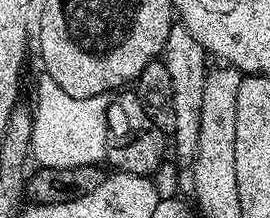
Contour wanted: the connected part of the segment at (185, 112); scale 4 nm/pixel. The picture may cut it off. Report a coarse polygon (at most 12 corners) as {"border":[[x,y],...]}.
{"border":[[173,25],[162,61],[174,85],[176,155],[198,153],[210,59]]}

